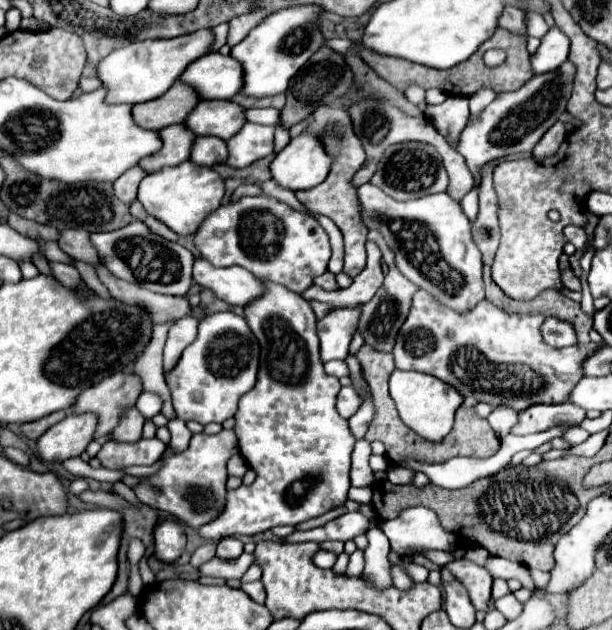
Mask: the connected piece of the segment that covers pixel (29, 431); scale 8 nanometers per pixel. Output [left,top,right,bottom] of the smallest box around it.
[21,410,67,440]

